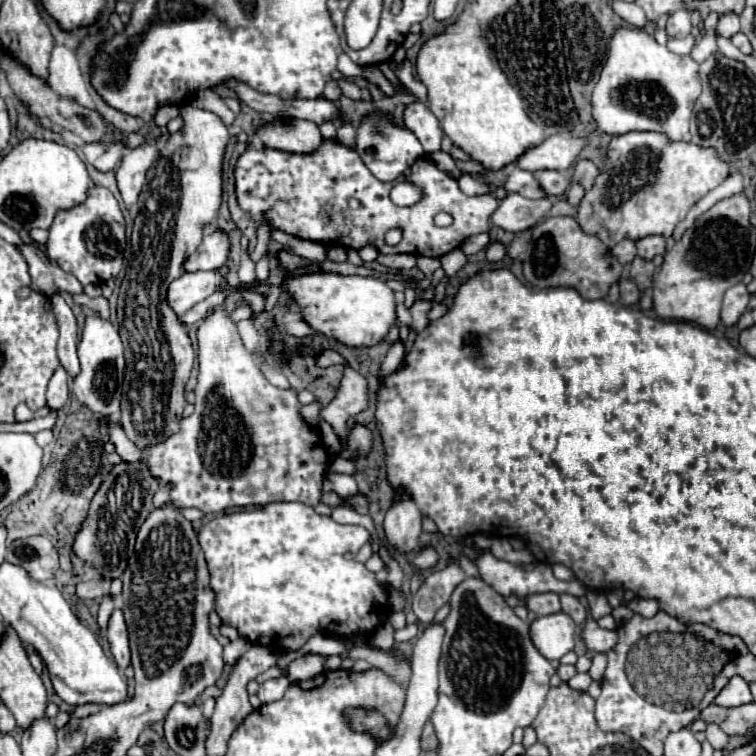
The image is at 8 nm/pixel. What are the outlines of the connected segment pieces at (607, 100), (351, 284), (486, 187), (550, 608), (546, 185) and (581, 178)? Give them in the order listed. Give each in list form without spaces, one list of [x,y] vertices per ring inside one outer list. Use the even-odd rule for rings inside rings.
[[[624,26],[616,30],[610,42],[610,54],[602,68],[600,80],[592,94],[592,114],[598,128],[606,134],[626,134],[626,132],[662,132],[672,142],[682,140],[688,134],[694,104],[702,92],[698,62],[690,56],[676,56],[666,46],[660,46],[646,30]]]
[[[316,274],[292,278],[286,282],[288,294],[302,308],[300,314],[306,322],[320,334],[334,338],[346,346],[368,348],[376,346],[386,338],[388,330],[396,322],[396,302],[394,290],[378,278],[364,276],[334,276],[334,274]]]
[[[464,174],[460,180],[458,180],[458,186],[460,190],[466,194],[466,196],[476,196],[476,194],[494,194],[496,198],[506,198],[506,190],[504,188],[496,188],[484,180],[478,180],[470,174]]]
[[[554,592],[532,594],[532,596],[526,596],[524,600],[526,600],[526,608],[536,612],[538,616],[548,616],[548,614],[560,612],[560,600],[558,600],[558,594],[554,594]]]
[[[542,170],[536,174],[536,178],[548,194],[556,194],[556,196],[562,196],[566,188],[570,186],[570,180],[562,172],[556,172],[556,170]]]
[[[578,160],[578,162],[574,164],[572,180],[578,182],[580,186],[584,186],[584,190],[590,190],[598,174],[600,174],[600,168],[594,166],[590,160]]]

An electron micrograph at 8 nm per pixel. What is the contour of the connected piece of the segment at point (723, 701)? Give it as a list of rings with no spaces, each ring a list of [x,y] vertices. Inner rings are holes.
[[[734,676],[722,688],[722,692],[714,698],[714,704],[718,704],[718,706],[742,706],[742,704],[748,704],[748,702],[752,702],[750,686],[748,686],[748,682],[744,682],[738,676]]]

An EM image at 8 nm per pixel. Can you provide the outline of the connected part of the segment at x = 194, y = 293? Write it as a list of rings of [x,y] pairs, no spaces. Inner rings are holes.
[[[198,270],[188,272],[174,280],[168,288],[168,302],[178,316],[186,314],[194,304],[206,300],[218,290],[224,276],[220,270]]]

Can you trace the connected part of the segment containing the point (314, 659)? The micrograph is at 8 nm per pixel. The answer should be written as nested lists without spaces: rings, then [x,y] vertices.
[[[306,654],[288,664],[288,680],[302,682],[306,678],[314,678],[324,672],[324,656],[322,654]]]

